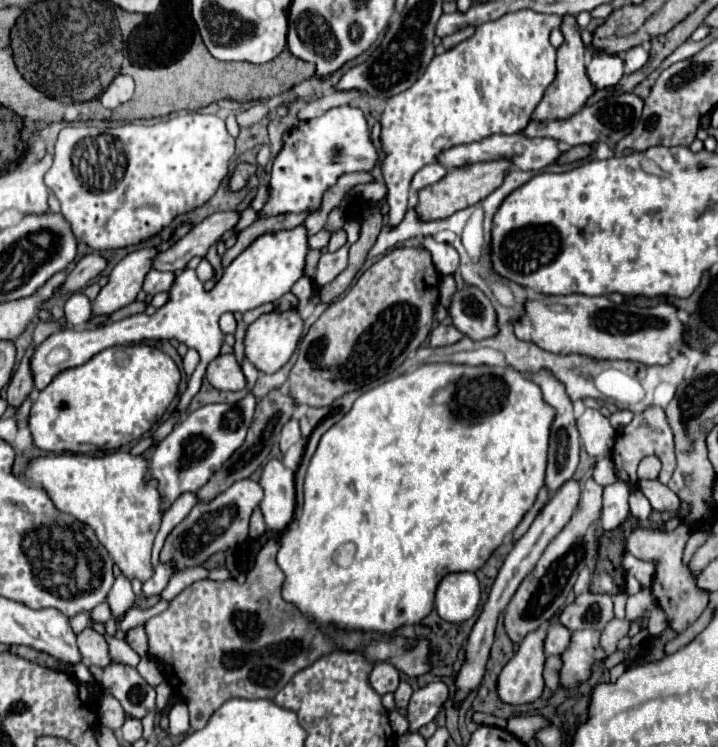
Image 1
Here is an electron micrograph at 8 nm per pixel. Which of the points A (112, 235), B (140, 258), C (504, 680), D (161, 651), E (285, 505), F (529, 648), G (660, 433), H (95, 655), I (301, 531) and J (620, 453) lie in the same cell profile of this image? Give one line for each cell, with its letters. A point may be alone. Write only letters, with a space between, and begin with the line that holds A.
A
B
C F
D
E
G J
H
I

